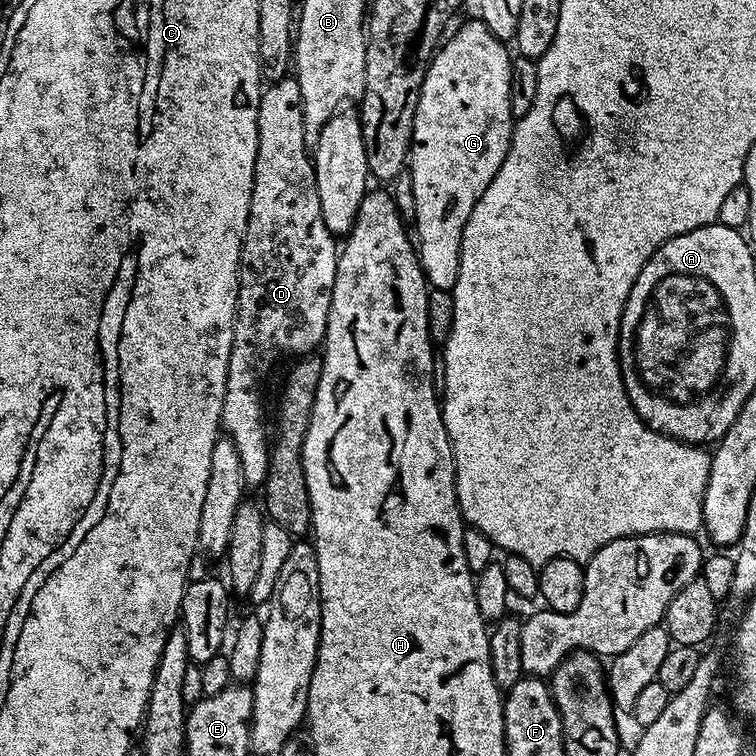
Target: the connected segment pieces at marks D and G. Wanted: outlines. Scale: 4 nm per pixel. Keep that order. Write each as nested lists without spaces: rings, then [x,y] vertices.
[[[289,74],[280,80],[271,81],[260,94],[258,158],[254,166],[248,225],[240,251],[236,325],[232,331],[232,349],[220,415],[220,423],[227,439],[238,446],[245,485],[263,485],[268,474],[270,437],[268,438],[268,432],[264,429],[264,404],[260,401],[260,383],[263,382],[264,375],[279,362],[283,352],[288,356],[303,358],[315,353],[323,345],[334,290],[337,255],[337,237],[326,226],[322,218],[322,202],[318,202],[316,165],[304,137],[302,94],[295,75]]]
[[[479,18],[466,21],[447,40],[448,37],[437,47],[432,61],[428,63],[426,78],[422,82],[422,90],[418,98],[418,110],[414,114],[412,150],[408,153],[408,162],[406,165],[407,170],[413,176],[414,202],[416,203],[416,217],[414,219],[416,232],[414,228],[414,236],[418,241],[420,265],[424,271],[424,278],[428,281],[429,289],[436,291],[437,288],[438,291],[444,292],[444,294],[451,293],[453,286],[458,282],[460,251],[462,250],[462,230],[466,230],[466,222],[470,218],[470,214],[474,210],[478,198],[482,198],[482,194],[486,194],[486,186],[490,186],[490,182],[494,182],[494,174],[498,174],[498,166],[502,166],[502,162],[510,150],[512,130],[514,127],[514,117],[510,110],[510,70],[512,69],[513,57],[511,55],[508,56],[509,45],[505,41],[499,40],[494,34],[490,34],[490,30],[485,26],[484,21]]]

